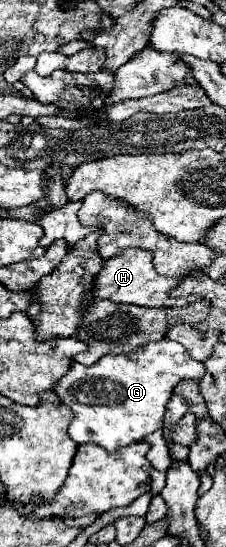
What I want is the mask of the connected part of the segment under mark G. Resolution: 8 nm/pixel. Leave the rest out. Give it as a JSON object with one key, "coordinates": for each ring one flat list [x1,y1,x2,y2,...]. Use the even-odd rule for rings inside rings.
{"coordinates":[[161,339,137,347,131,353,103,355,89,367,73,363,67,375,53,385,53,391,75,415,69,423,69,437,75,443,97,443,107,451,115,451,143,441,149,433,161,429,165,405,177,381,199,381,205,373,203,369,203,363,191,359,185,347,169,339]]}

